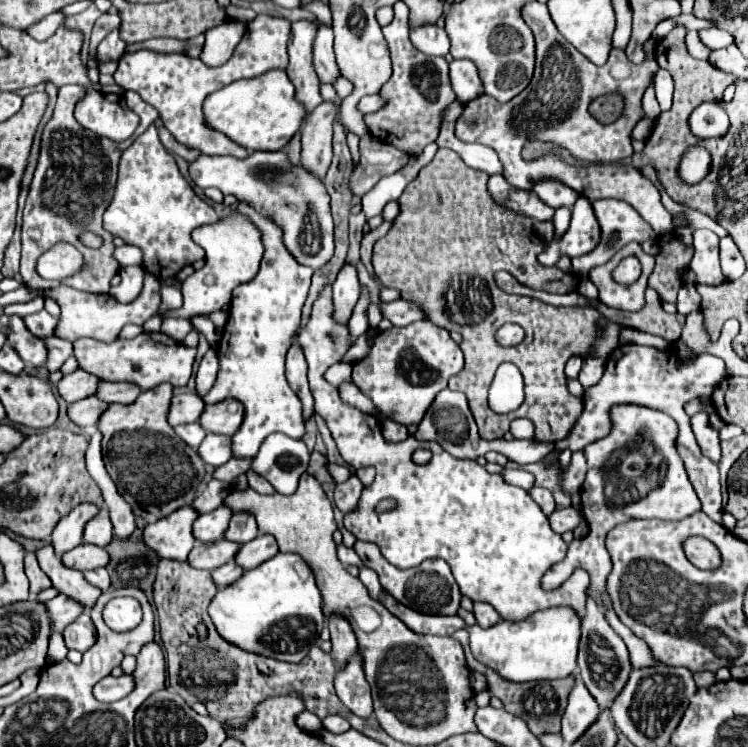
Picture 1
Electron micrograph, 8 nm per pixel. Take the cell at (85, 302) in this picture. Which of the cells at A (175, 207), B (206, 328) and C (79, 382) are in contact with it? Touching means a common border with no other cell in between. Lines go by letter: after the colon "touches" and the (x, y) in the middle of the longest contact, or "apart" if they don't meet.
A: touches (154, 276)
B: apart
C: apart

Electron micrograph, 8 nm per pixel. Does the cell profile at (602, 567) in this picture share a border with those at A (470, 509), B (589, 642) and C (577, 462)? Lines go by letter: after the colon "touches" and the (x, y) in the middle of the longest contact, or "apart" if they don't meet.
A: touches (568, 577)
B: touches (612, 627)
C: touches (587, 468)

